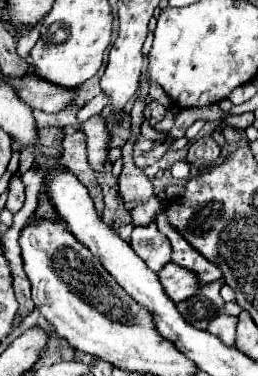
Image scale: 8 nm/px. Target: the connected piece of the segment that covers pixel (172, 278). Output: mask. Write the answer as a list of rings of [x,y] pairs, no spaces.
[[[170,262],[168,266],[164,266],[158,272],[158,278],[164,286],[164,292],[178,304],[184,298],[190,298],[198,292],[200,282],[196,278],[196,274],[192,274],[192,270],[186,270],[184,266],[178,266],[174,262]]]

